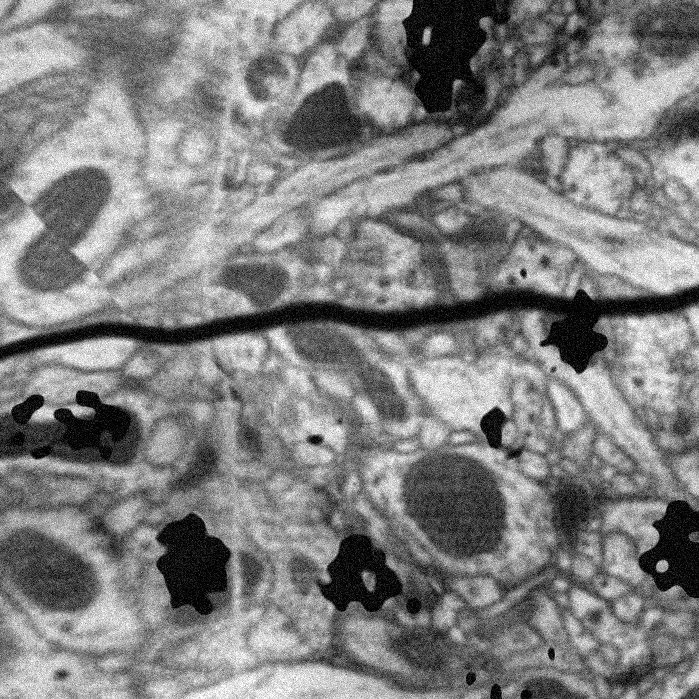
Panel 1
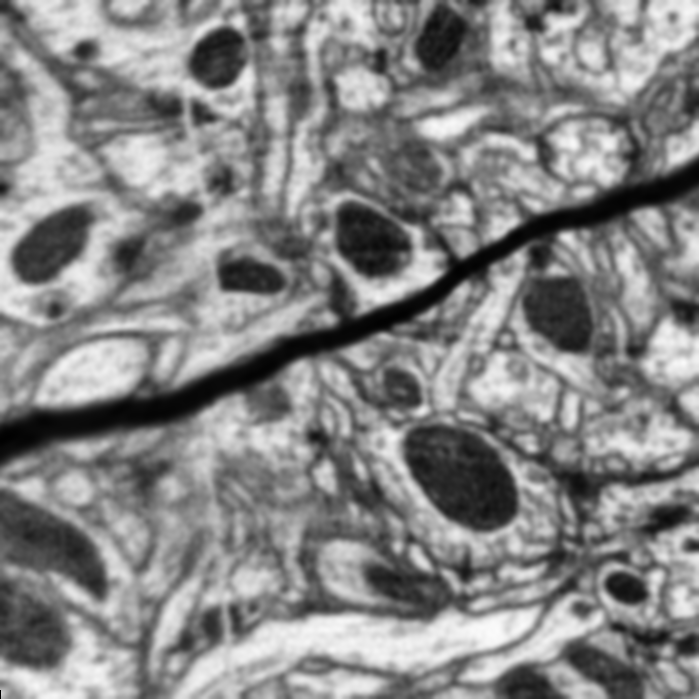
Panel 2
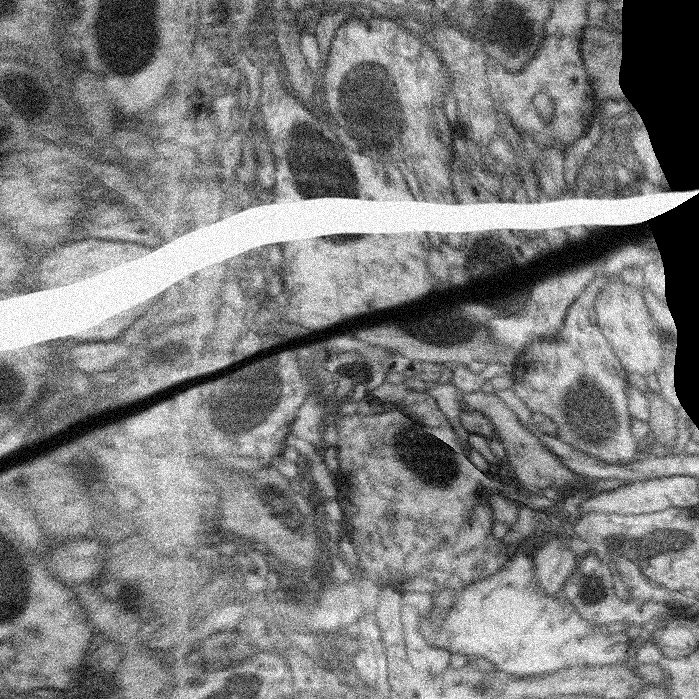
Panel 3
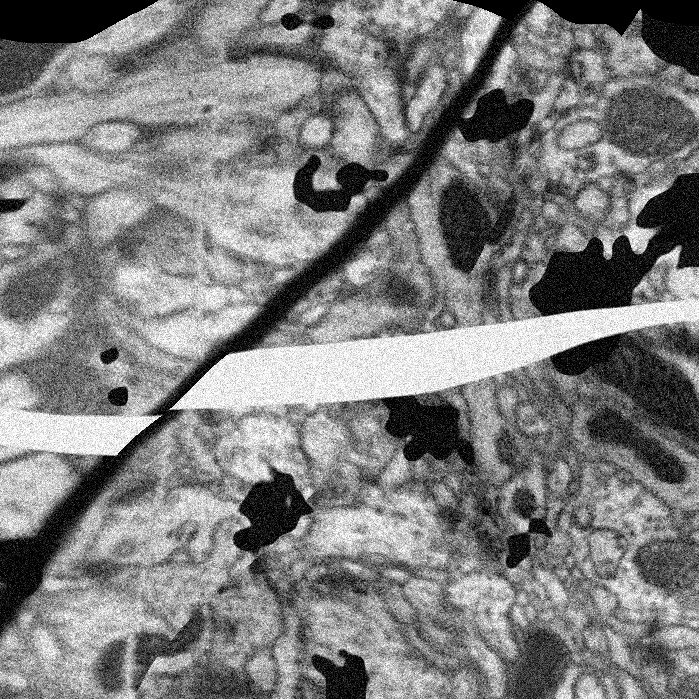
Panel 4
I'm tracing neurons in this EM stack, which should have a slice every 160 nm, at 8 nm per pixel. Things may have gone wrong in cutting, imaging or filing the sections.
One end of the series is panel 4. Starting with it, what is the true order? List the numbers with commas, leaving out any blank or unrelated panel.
4, 1, 2, 3

